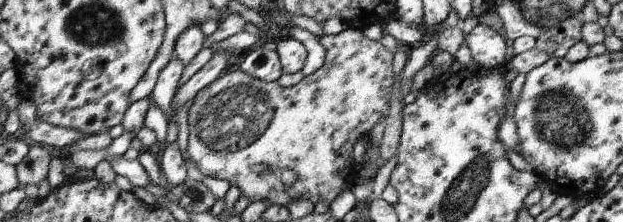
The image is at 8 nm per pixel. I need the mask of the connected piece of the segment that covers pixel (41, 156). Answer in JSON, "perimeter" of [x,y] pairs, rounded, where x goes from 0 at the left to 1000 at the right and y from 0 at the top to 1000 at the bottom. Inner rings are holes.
{"perimeter":[[[50,649],[47,689],[27,743],[27,815],[32,815],[30,847],[40,847],[43,833],[63,842],[66,815],[75,806],[82,743],[82,689],[72,662],[63,662],[61,649]]]}

